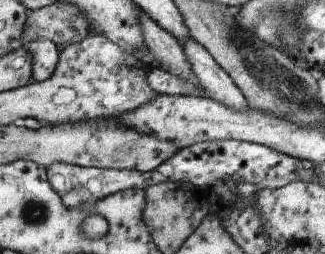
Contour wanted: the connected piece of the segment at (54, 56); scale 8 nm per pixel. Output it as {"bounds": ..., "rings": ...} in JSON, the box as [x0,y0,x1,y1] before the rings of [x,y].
{"bounds":[23,39,59,82],"rings":[[[36,39],[26,41],[23,46],[32,55],[33,65],[31,74],[37,82],[46,81],[52,77],[59,60],[57,45],[50,39]]]}

